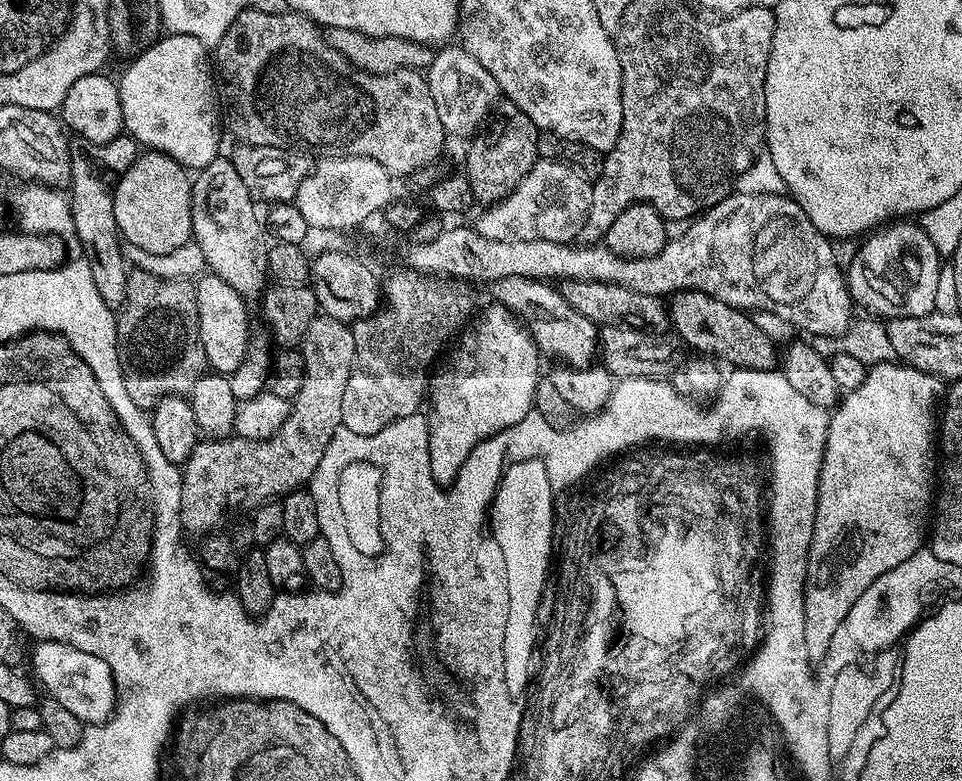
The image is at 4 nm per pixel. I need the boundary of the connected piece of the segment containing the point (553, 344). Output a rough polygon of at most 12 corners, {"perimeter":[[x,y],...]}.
{"perimeter":[[515,276],[491,285],[545,357],[598,356],[598,325],[557,287]]}

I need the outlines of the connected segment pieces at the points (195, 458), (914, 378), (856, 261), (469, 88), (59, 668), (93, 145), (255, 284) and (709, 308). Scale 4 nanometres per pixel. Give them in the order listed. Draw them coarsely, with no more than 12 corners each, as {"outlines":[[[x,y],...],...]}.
{"outlines":[[[344,324],[302,341],[270,438],[201,439],[180,522],[203,538],[311,481],[342,427]],[[875,364],[828,417],[804,637],[925,547],[942,381]],[[901,218],[847,265],[857,305],[880,318],[936,311],[940,251]],[[462,46],[426,69],[436,122],[471,138],[502,93]],[[41,639],[31,675],[84,726],[111,720],[110,666]],[[128,134],[69,143],[72,227],[102,302],[119,309],[130,265],[114,222]],[[231,159],[192,182],[192,240],[207,271],[252,302],[269,245]],[[678,292],[671,331],[733,369],[773,371],[778,346],[747,311]]]}

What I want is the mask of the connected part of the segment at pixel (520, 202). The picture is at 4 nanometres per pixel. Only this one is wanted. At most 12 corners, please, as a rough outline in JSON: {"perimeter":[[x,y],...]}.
{"perimeter":[[537,160],[474,221],[499,240],[567,244],[590,214],[593,181]]}

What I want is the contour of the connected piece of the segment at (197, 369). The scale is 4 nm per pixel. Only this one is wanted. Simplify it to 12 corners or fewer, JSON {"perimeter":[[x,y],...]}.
{"perimeter":[[148,280],[116,316],[126,391],[151,410],[209,371],[195,283]]}

